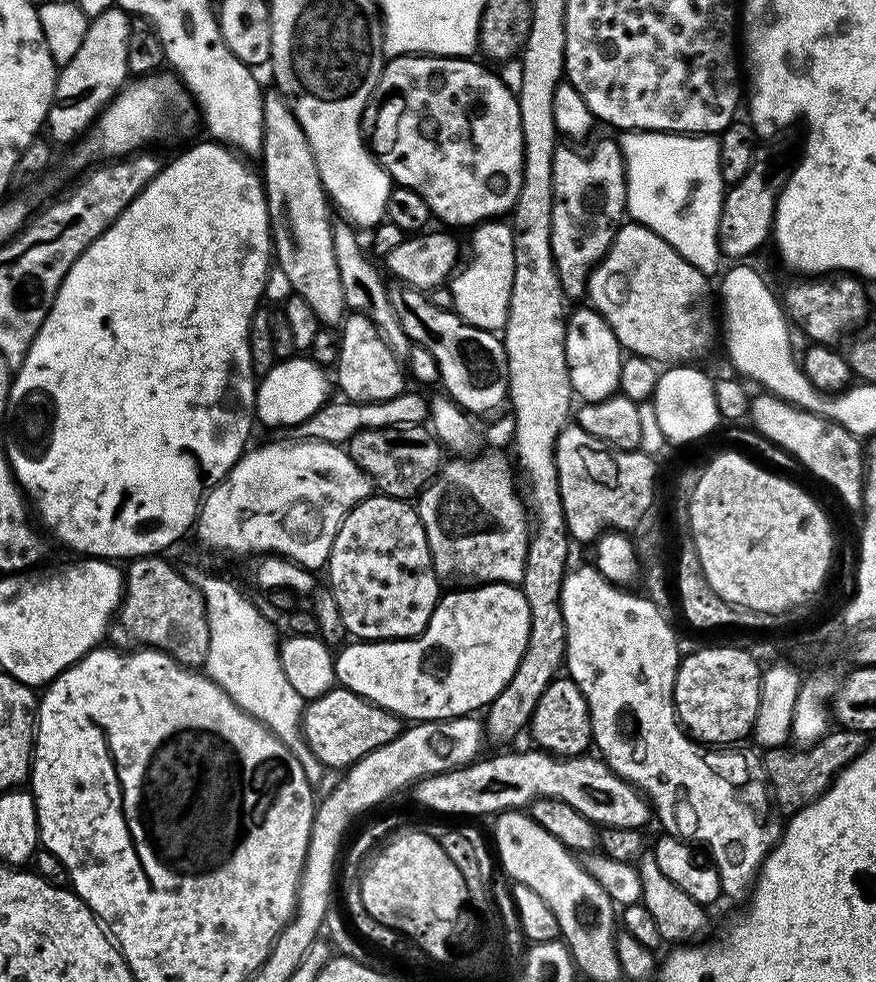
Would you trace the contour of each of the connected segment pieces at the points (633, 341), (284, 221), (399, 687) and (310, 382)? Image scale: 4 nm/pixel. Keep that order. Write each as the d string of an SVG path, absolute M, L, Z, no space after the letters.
M624 222L616 232L612 247L588 277L586 300L604 316L625 353L641 356L645 362L656 366L688 366L712 348L712 324L704 305L708 296L708 280L704 272L646 225Z
M267 91L263 95L264 100L264 146L261 153L261 159L264 160L264 168L262 167L262 182L265 186L265 196L268 200L268 221L271 224L272 245L273 245L273 257L276 266L279 266L281 272L284 274L287 282L290 284L290 289L295 295L304 297L306 302L309 303L310 308L315 311L315 316L321 318L325 313L334 314L336 321L341 321L346 314L346 302L344 298L344 288L342 288L342 281L340 281L340 271L338 266L332 261L335 258L334 246L333 246L333 232L332 232L332 216L328 214L328 208L330 209L330 199L319 176L318 168L316 168L316 162L313 158L313 154L307 144L307 138L298 122L298 116L295 111L292 112L287 104L274 92Z
M481 584L479 586L468 586L463 589L464 600L454 593L445 591L436 604L436 609L432 612L432 617L428 625L424 627L422 635L410 640L386 640L383 642L348 642L344 649L335 653L335 670L337 681L345 680L347 691L356 693L369 705L377 704L380 708L385 708L388 712L393 712L396 716L405 716L408 722L435 722L437 720L451 720L457 716L466 716L479 713L479 708L491 705L493 700L500 697L500 691L508 685L510 678L516 672L516 667L520 665L520 660L528 650L528 635L531 632L530 607L519 587L510 584Z
M311 358L305 360L284 360L272 365L269 372L259 377L256 386L255 419L270 427L276 428L279 424L303 425L319 408L323 408L330 388L330 376L323 367Z

